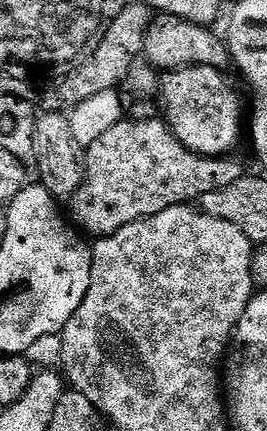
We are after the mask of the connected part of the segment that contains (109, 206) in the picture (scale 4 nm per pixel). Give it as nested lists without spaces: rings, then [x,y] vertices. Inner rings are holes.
[[[124,118],[116,126],[112,126],[112,130],[107,130],[101,138],[96,138],[96,142],[92,142],[92,146],[86,149],[86,177],[80,190],[76,190],[69,201],[69,215],[72,220],[74,215],[73,223],[87,237],[111,236],[132,222],[155,216],[177,204],[189,205],[191,202],[201,201],[202,196],[212,194],[212,190],[224,190],[224,186],[232,186],[232,182],[242,177],[244,168],[240,161],[230,159],[234,158],[198,156],[192,150],[188,150],[172,134],[165,119]]]

